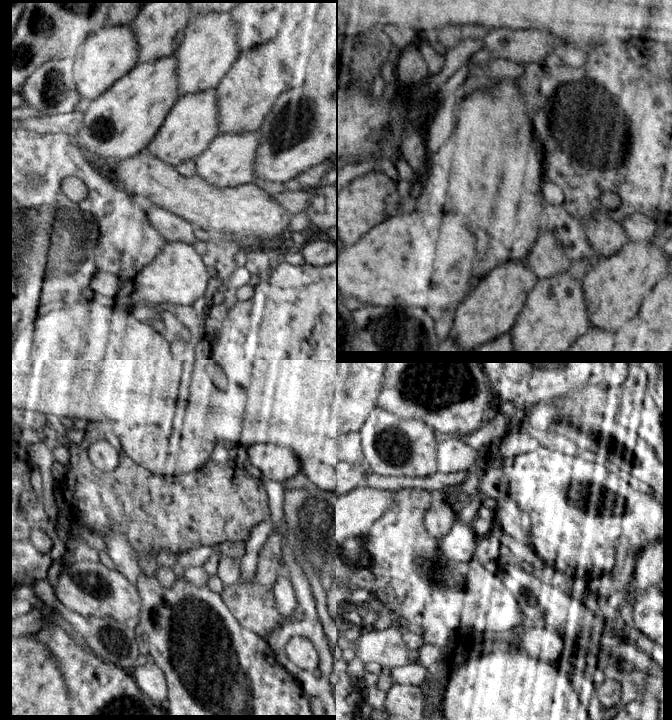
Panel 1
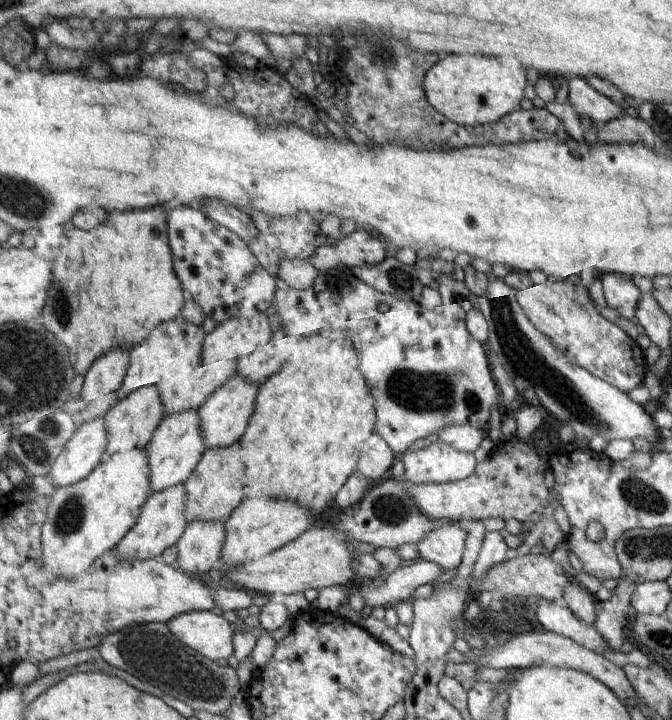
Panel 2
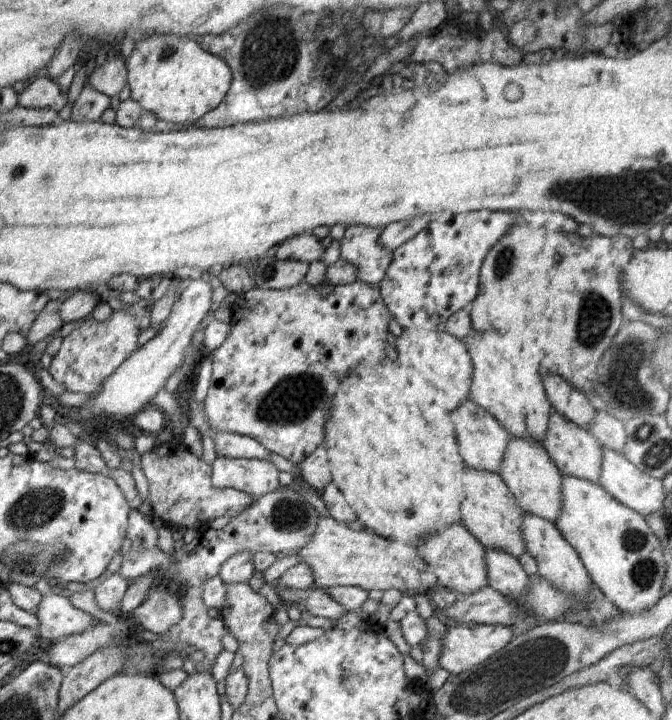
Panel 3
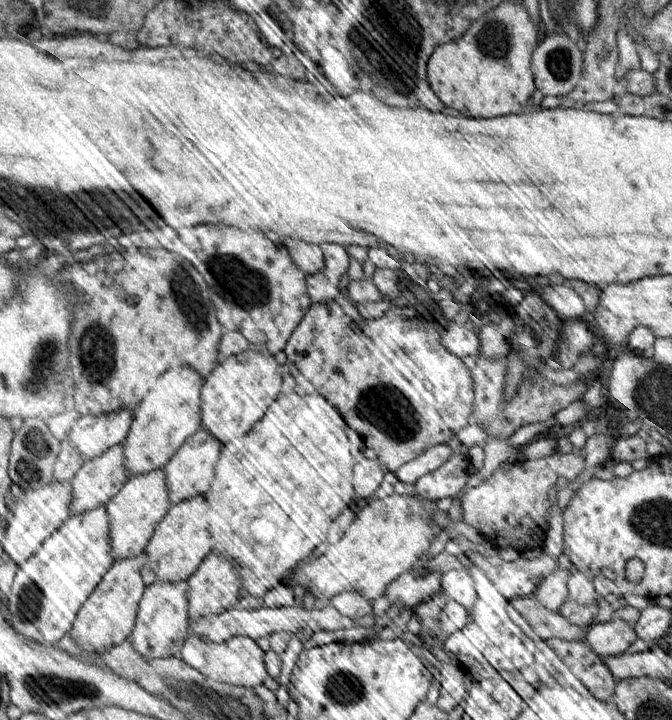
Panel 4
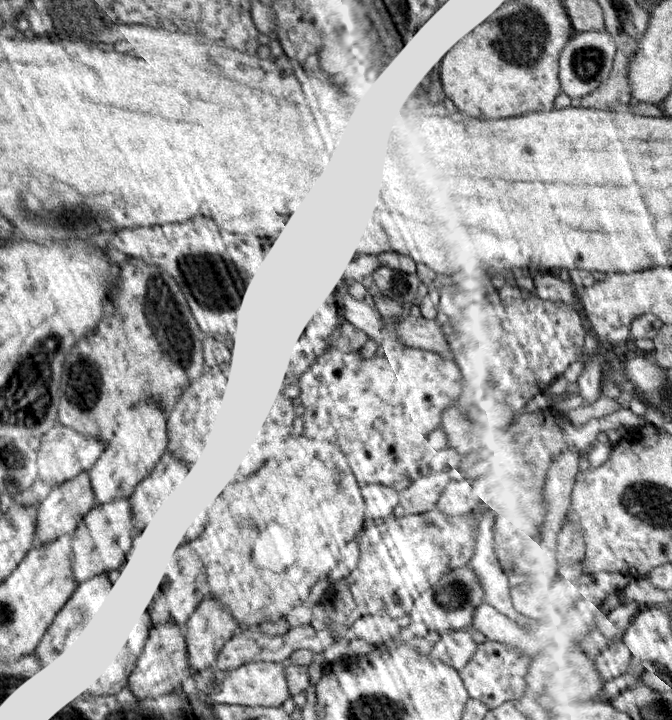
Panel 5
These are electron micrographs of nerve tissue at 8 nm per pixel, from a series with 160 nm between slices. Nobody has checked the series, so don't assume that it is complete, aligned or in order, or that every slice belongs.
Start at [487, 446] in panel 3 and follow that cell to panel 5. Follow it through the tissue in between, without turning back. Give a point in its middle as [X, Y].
[155, 500]

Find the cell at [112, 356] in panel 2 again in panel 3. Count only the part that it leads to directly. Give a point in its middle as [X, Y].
[570, 403]

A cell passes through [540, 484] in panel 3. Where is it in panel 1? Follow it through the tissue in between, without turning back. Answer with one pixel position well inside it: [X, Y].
[212, 45]

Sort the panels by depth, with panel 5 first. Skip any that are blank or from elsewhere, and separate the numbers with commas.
5, 4, 3, 2, 1

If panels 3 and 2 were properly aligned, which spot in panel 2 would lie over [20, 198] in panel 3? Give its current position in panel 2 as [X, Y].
[634, 204]

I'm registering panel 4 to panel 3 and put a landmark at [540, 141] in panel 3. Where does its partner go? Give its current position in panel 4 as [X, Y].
[147, 151]

